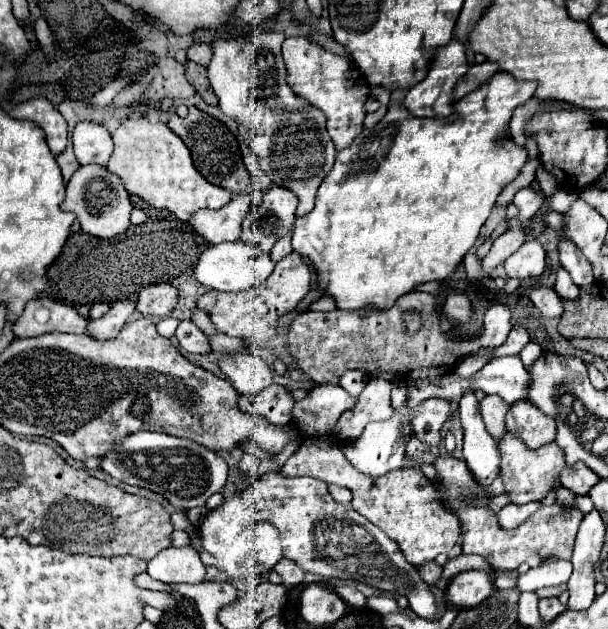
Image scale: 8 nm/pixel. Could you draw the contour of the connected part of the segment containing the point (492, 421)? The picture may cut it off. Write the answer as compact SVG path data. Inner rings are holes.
M485 396L481 400L481 414L485 420L485 428L493 438L503 438L505 430L505 414L509 404L501 396Z

